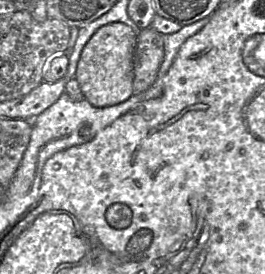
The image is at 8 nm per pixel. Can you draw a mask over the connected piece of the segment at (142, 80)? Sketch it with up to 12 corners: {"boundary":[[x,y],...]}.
{"boundary":[[142,29],[134,51],[133,94],[154,84],[162,34]]}

